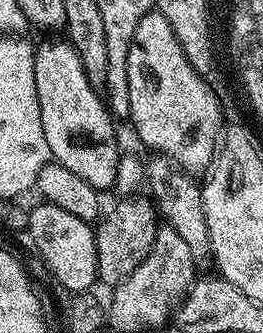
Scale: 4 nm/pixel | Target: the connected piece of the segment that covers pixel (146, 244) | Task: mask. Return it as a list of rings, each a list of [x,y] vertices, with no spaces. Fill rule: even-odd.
[[[123,198],[111,213],[104,215],[95,228],[95,245],[97,246],[98,283],[114,286],[123,281],[149,254],[155,241],[157,230],[161,226],[157,209],[150,199]]]

